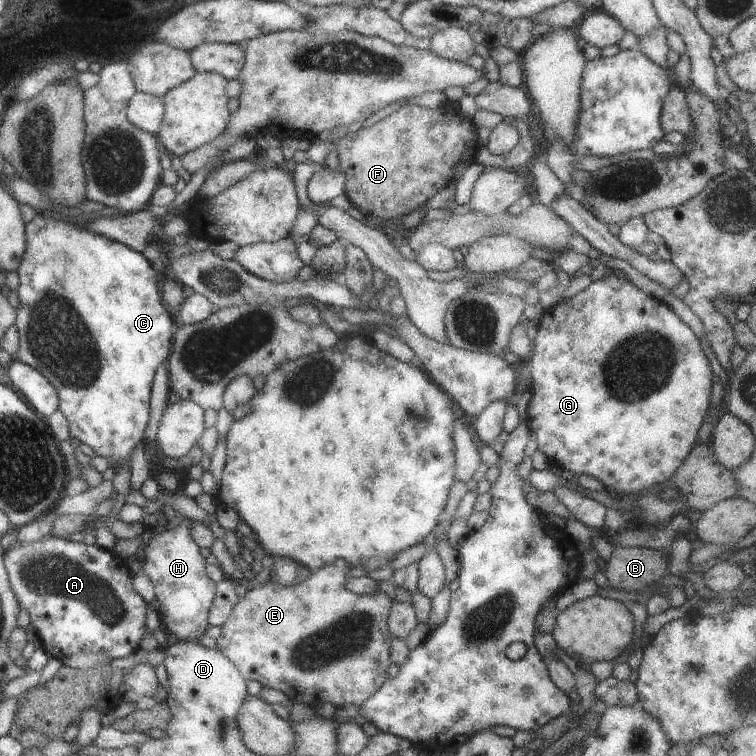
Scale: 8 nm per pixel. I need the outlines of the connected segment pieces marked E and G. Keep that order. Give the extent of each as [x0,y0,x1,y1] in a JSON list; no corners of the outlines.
[[214,558,391,707],[524,272,713,498]]

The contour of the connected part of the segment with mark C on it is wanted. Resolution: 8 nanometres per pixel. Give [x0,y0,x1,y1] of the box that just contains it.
[12,212,173,475]

